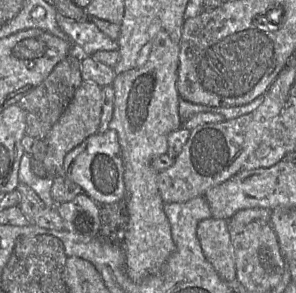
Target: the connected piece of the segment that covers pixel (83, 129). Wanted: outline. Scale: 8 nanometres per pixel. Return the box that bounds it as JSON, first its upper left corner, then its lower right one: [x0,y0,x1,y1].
[43,81,102,177]

